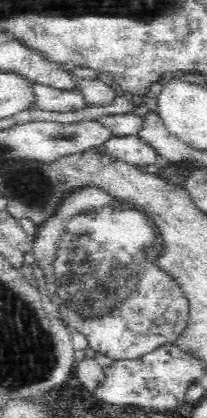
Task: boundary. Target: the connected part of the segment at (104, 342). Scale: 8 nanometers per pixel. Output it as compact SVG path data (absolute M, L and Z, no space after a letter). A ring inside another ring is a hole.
M86 186L76 194L70 194L64 204L60 206L60 210L48 218L44 222L42 228L37 228L35 236L33 236L33 256L36 263L44 272L42 286L45 287L51 301L57 305L59 310L59 318L67 327L75 328L78 332L82 333L88 340L88 346L94 349L97 353L105 354L112 360L134 360L135 358L142 358L144 354L154 352L156 348L166 344L174 344L176 339L183 333L184 327L187 323L189 316L189 306L187 300L184 299L182 291L176 287L171 278L160 272L152 264L152 260L158 256L160 252L160 234L156 234L151 220L139 210L134 210L130 204L123 204L118 202L115 198L108 196L102 189L95 188L95 186Z

